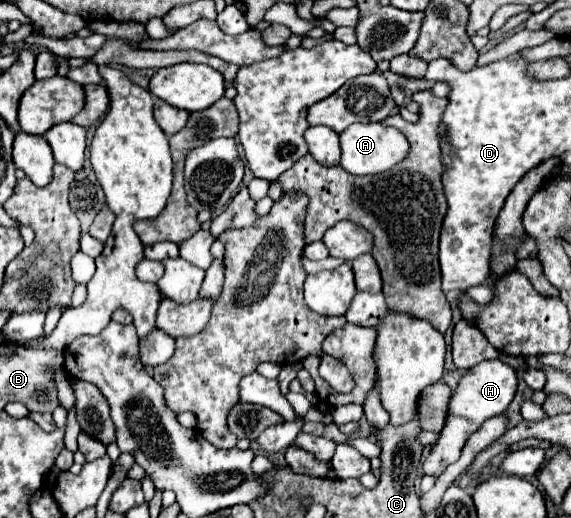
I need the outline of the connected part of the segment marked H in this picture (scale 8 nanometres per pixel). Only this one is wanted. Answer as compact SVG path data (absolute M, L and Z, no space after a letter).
M489 360L473 366L461 380L459 386L451 398L449 404L449 414L447 414L447 424L441 432L441 438L433 444L429 456L423 462L423 474L439 476L443 470L459 460L459 454L467 442L467 438L487 420L497 414L503 414L507 406L511 404L513 396L517 392L517 372L509 366L503 364L501 360Z

